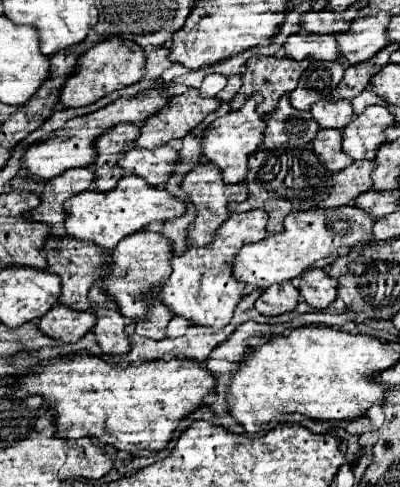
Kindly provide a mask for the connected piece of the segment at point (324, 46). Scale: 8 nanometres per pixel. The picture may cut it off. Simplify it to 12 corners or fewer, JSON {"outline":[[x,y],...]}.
{"outline":[[331,34],[287,36],[285,56],[293,60],[337,60]]}

